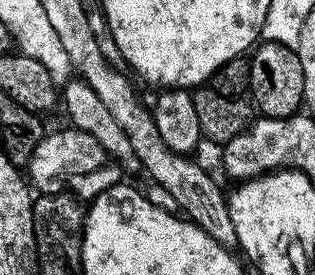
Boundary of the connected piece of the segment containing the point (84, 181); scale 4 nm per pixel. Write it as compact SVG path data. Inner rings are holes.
M66 126L63 132L47 131L40 146L32 150L28 165L29 183L47 196L61 192L93 198L119 183L123 176L124 169L104 150L104 146L100 146L100 142L96 142L92 134L84 134L84 130L73 126Z

